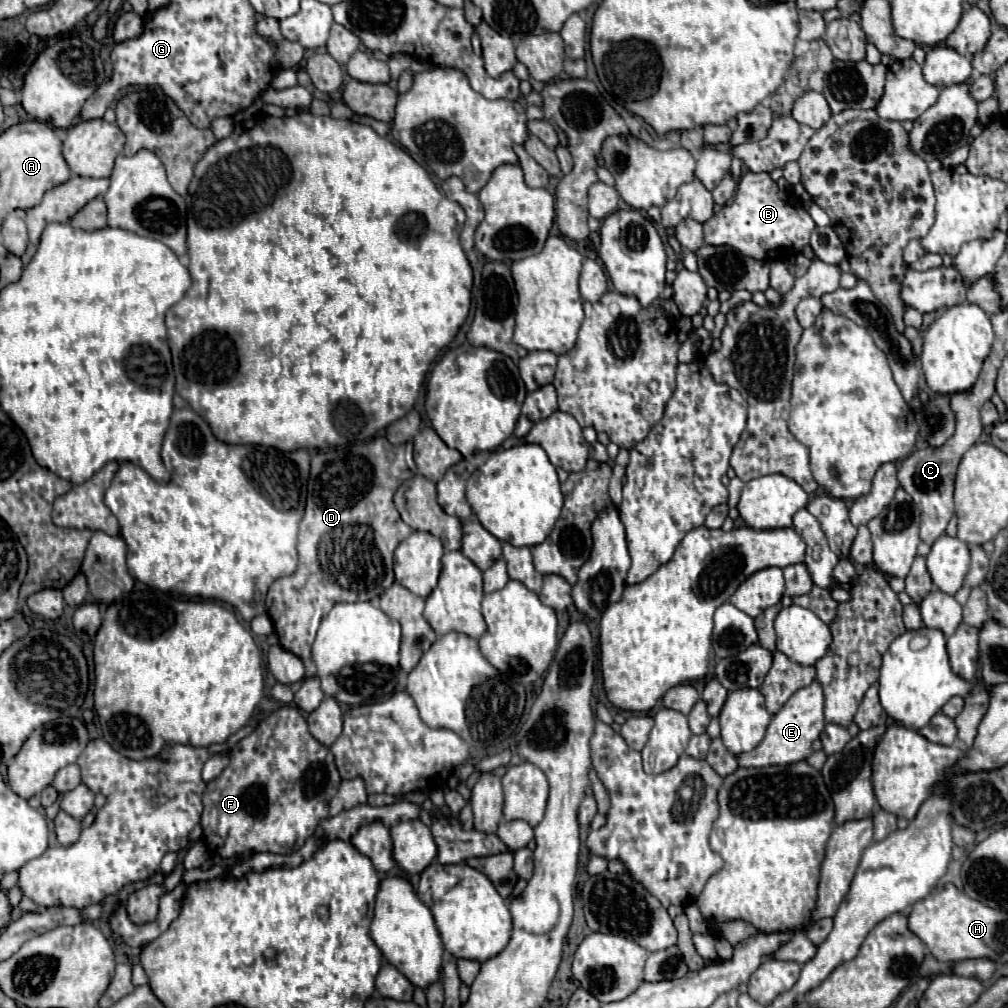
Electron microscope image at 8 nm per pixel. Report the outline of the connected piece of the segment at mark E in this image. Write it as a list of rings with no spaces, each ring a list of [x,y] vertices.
[[[817,681],[811,685],[797,689],[791,699],[783,705],[783,709],[771,717],[769,729],[765,739],[749,753],[741,753],[737,757],[739,767],[767,767],[767,765],[791,765],[795,761],[807,759],[813,749],[813,741],[821,735],[825,727],[825,715],[823,715],[823,689]]]

